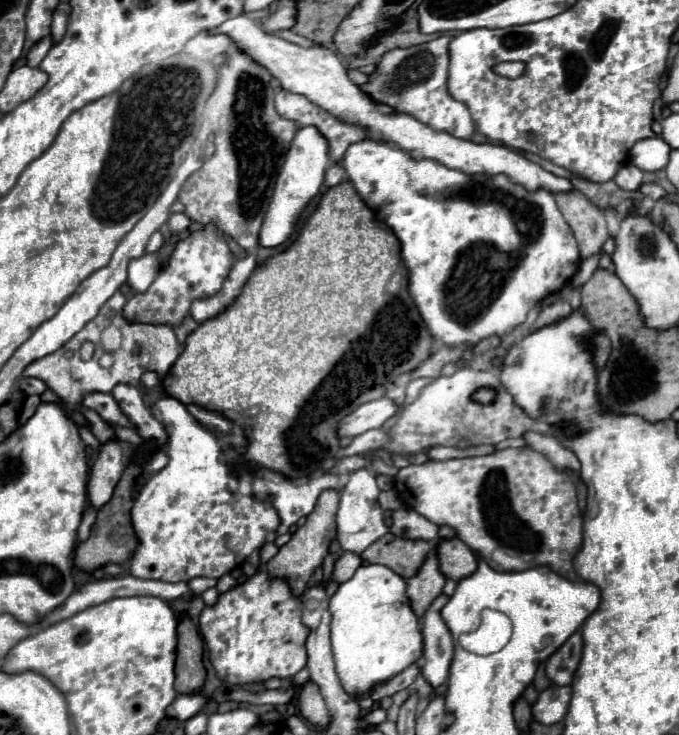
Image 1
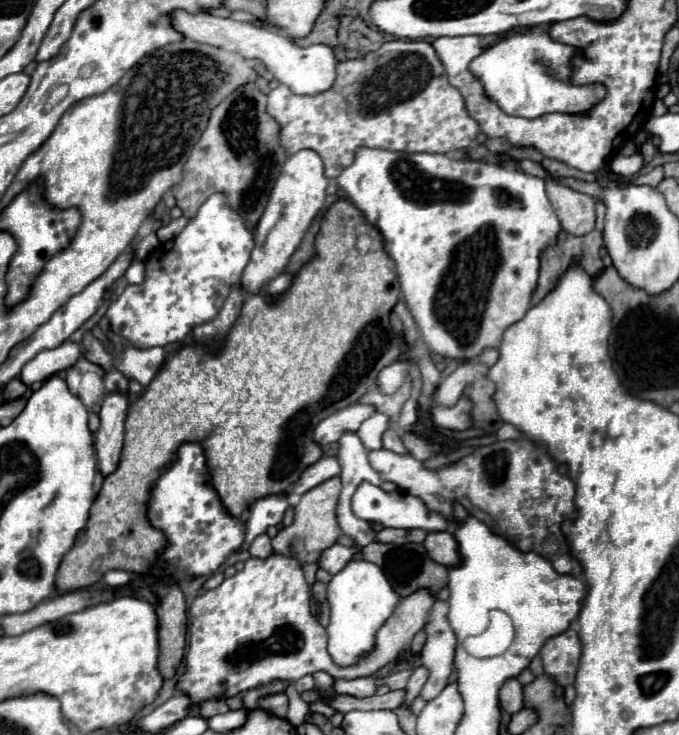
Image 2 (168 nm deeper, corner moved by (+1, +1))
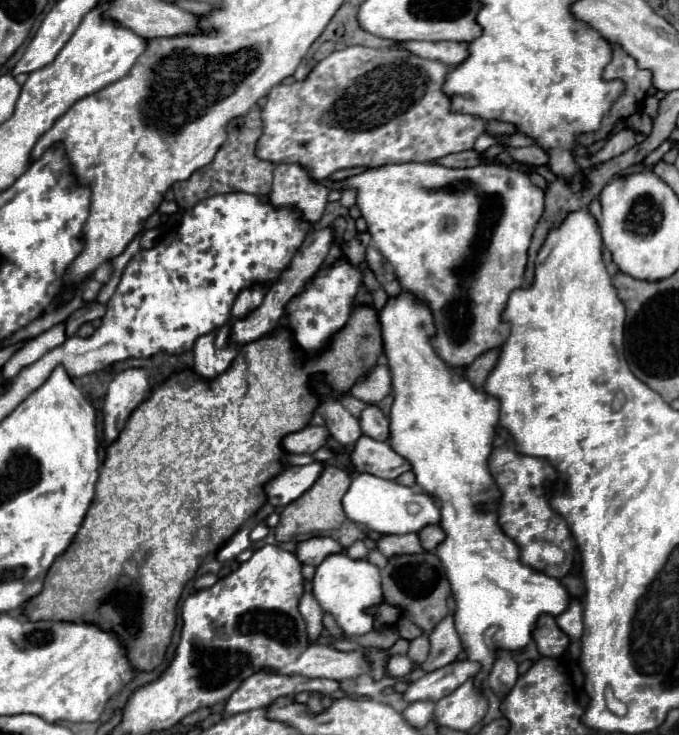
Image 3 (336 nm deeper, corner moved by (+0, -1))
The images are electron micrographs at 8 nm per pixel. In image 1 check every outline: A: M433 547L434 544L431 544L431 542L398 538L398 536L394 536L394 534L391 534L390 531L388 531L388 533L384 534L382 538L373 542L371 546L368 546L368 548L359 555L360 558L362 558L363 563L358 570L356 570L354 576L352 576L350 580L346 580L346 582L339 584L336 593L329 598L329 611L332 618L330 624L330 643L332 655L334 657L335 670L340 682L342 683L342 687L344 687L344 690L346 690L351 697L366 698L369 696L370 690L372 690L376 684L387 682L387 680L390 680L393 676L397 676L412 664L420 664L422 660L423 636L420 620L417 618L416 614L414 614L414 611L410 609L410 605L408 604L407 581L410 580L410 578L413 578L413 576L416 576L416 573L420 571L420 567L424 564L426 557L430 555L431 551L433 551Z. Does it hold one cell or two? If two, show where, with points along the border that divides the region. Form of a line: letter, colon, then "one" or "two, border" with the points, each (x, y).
A: two, border (363, 563), (385, 565), (407, 580)

